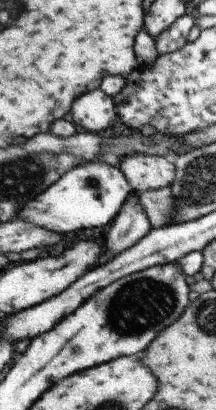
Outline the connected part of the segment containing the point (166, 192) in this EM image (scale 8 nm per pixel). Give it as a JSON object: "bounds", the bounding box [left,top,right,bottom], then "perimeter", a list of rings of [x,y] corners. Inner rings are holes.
{"bounds":[139,187,177,229],"perimeter":[[[165,187],[157,190],[148,190],[139,193],[141,208],[147,212],[153,229],[176,225],[177,196],[173,193],[172,187]]]}

